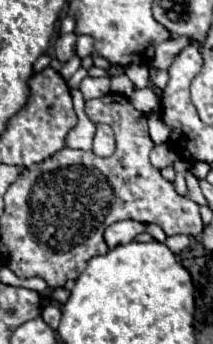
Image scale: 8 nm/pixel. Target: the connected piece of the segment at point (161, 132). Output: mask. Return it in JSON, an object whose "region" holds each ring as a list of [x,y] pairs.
{"region":[[[156,114],[156,116],[152,116],[152,118],[148,118],[150,120],[150,138],[152,138],[152,142],[154,144],[164,144],[168,138],[170,138],[170,128],[162,122],[162,118]]]}

